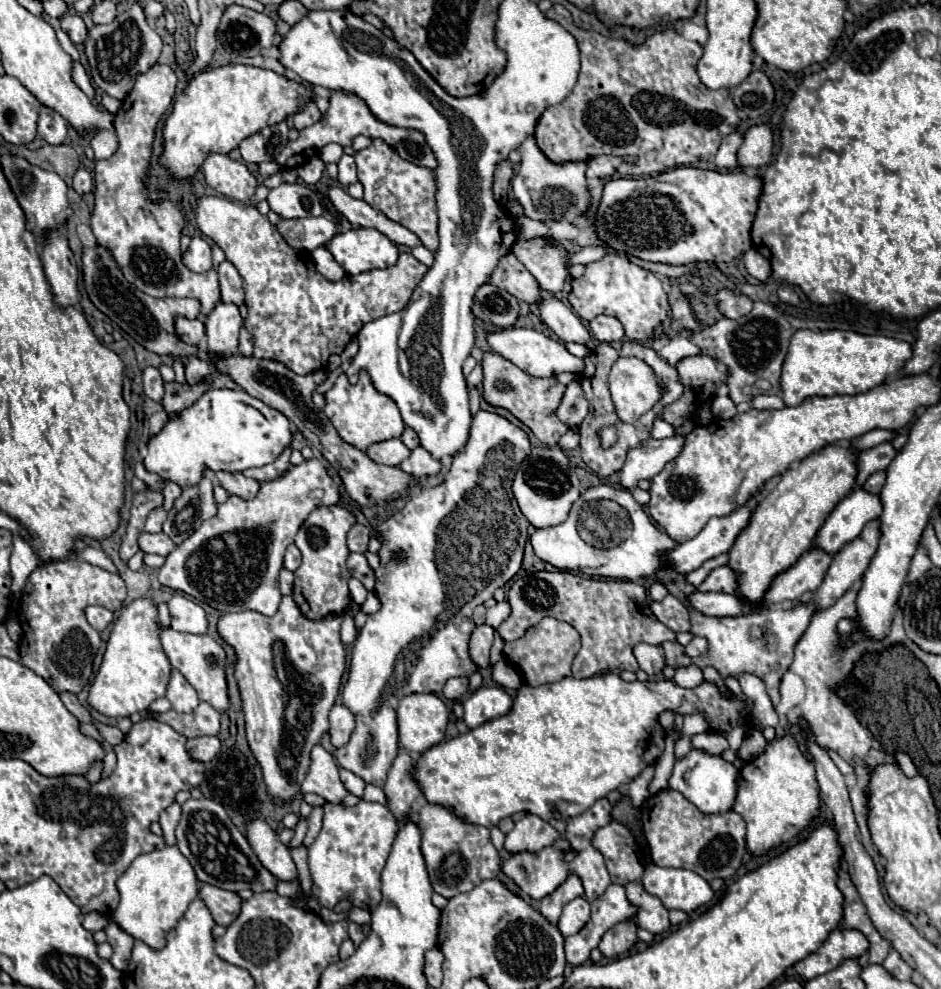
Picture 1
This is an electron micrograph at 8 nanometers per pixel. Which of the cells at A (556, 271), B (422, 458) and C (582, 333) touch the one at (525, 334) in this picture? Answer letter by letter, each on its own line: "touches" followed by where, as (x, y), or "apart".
A: apart
B: apart
C: touches (558, 339)

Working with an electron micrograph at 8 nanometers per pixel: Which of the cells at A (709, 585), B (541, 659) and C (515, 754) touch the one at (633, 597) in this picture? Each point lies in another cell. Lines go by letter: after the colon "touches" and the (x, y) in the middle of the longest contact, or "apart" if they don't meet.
A: apart
B: touches (560, 620)
C: touches (594, 675)

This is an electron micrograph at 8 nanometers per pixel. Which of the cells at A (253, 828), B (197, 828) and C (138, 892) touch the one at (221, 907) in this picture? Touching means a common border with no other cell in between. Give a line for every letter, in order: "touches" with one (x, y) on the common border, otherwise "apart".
A: apart
B: touches (218, 887)
C: touches (197, 888)

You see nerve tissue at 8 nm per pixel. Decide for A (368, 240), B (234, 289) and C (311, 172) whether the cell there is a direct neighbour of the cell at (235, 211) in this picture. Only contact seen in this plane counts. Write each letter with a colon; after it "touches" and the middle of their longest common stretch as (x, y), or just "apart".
A: touches (375, 268)
B: touches (240, 276)
C: apart

